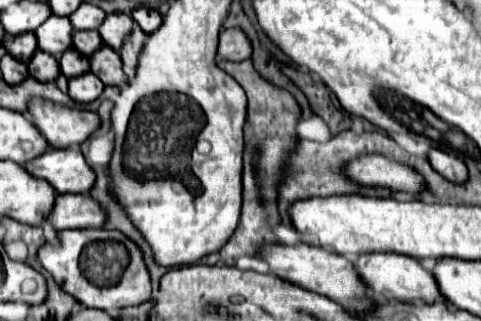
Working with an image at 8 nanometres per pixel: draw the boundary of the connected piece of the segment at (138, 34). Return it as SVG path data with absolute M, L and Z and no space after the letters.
M134 23L132 33L126 37L126 41L120 47L120 57L122 57L122 63L124 63L124 73L128 75L128 79L134 77L134 69L136 69L138 55L140 55L144 39L146 39L146 33Z

